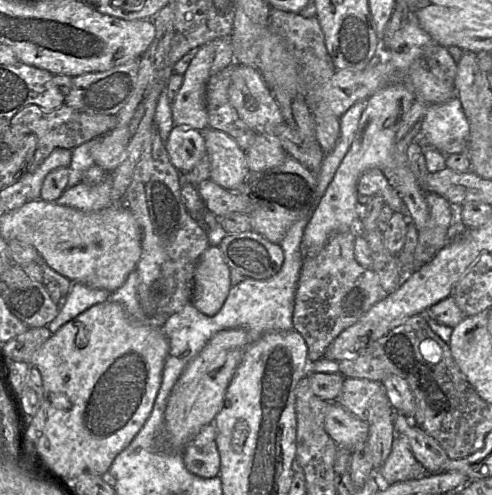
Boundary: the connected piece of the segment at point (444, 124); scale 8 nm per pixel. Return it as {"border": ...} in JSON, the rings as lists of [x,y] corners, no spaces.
{"border":[[[454,96],[445,103],[429,105],[424,117],[419,140],[426,147],[444,152],[444,147],[454,141],[467,141],[469,122],[460,99]]]}

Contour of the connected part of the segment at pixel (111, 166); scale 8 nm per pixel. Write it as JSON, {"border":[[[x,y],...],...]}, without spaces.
{"border":[[[116,126],[98,138],[90,153],[94,163],[107,172],[114,171],[122,161],[129,139],[128,126]]]}

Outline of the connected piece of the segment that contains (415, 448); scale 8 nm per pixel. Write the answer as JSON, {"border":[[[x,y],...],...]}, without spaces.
{"border":[[[413,422],[405,431],[414,457],[424,466],[429,474],[437,473],[449,456],[439,443]]]}

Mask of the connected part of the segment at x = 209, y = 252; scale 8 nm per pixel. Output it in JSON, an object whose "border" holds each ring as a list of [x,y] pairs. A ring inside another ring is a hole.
{"border":[[[209,246],[199,258],[193,280],[193,305],[204,315],[214,316],[231,288],[230,268],[218,246]]]}

